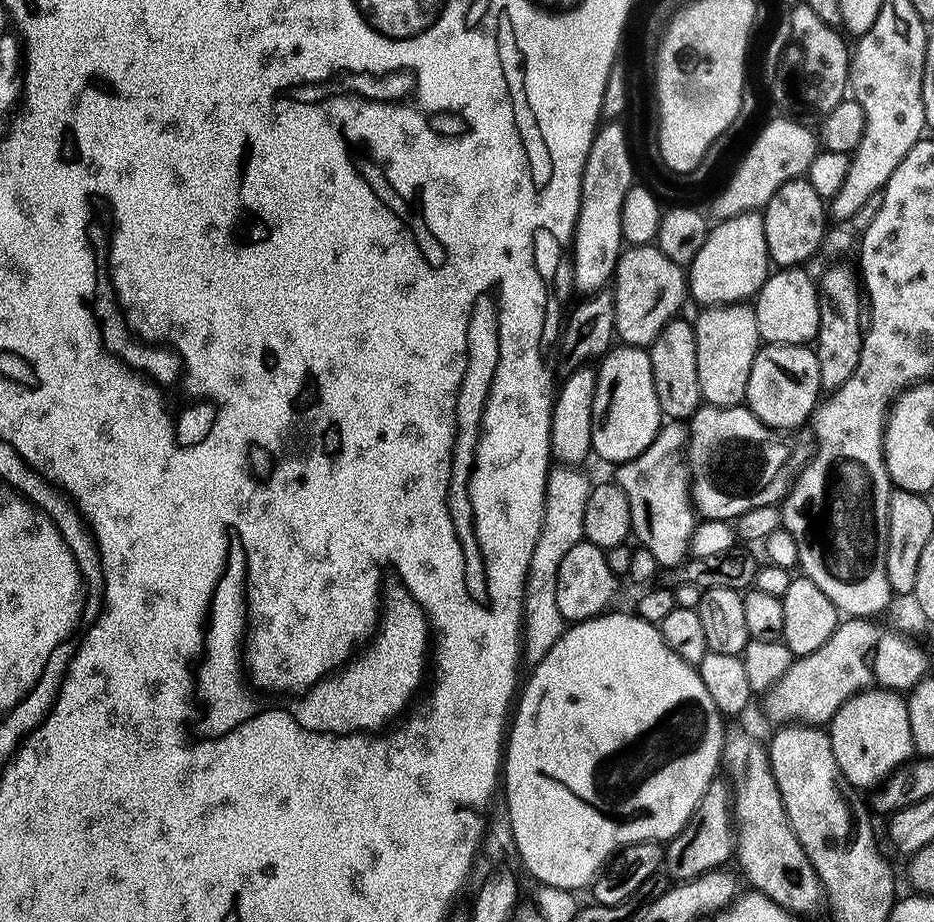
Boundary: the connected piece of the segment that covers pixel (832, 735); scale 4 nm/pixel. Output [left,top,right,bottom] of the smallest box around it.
[826,686,914,789]

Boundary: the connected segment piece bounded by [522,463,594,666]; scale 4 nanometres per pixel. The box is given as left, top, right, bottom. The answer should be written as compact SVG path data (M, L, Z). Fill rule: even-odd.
M557 463L549 467L544 495L544 517L528 567L528 581L524 587L524 619L522 621L522 656L534 666L552 649L554 642L566 630L566 621L558 610L558 564L578 542L584 539L586 502L594 484L576 466Z

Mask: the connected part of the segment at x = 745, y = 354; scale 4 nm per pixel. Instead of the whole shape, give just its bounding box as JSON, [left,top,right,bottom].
[694,303,762,407]

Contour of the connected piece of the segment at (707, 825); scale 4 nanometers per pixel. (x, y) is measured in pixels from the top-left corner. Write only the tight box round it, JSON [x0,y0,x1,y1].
[662,780,734,882]

